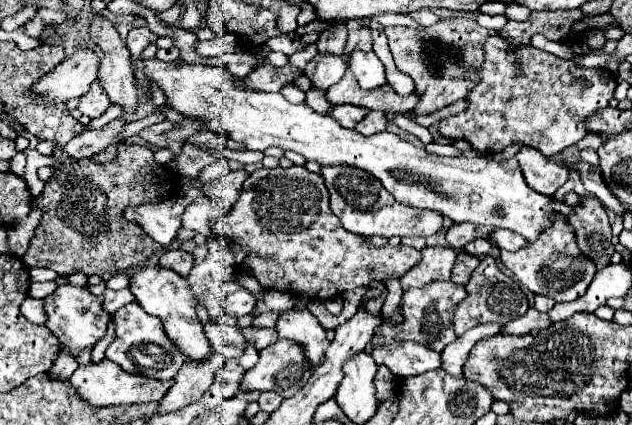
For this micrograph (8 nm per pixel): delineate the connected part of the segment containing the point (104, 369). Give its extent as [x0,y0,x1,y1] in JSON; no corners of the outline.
[69,357,173,407]

